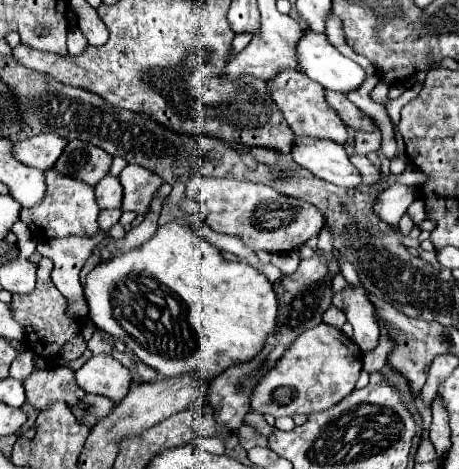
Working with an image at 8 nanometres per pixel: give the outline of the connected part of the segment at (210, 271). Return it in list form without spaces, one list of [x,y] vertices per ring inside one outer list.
[[[167,223],[143,245],[95,265],[85,279],[85,299],[95,327],[121,339],[129,351],[165,377],[193,371],[203,379],[213,379],[225,367],[251,359],[265,343],[265,335],[273,331],[277,315],[275,291],[263,273],[245,261],[227,261],[191,225],[181,223]]]

